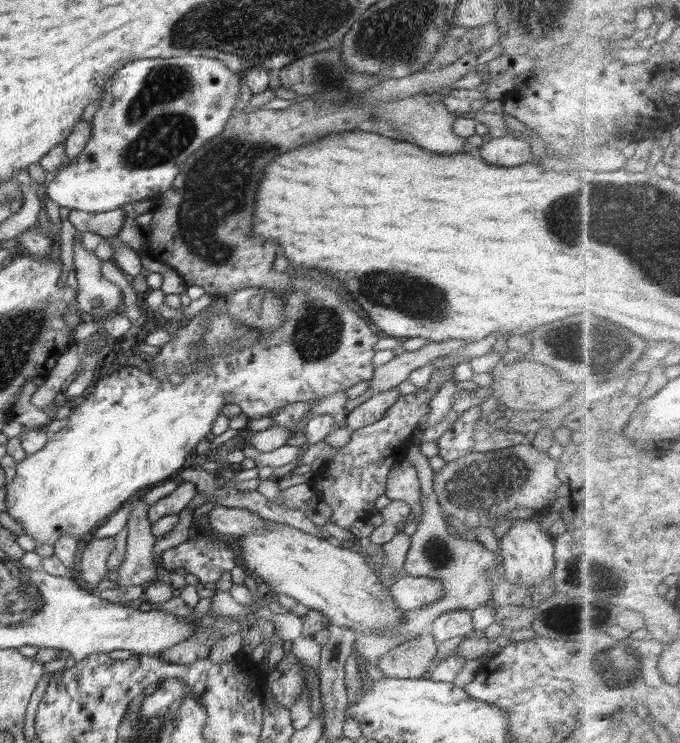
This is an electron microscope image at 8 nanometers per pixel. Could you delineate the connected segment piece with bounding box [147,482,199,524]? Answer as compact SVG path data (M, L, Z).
M182 482L172 494L158 500L147 511L148 521L151 524L171 515L178 515L199 493L194 482Z

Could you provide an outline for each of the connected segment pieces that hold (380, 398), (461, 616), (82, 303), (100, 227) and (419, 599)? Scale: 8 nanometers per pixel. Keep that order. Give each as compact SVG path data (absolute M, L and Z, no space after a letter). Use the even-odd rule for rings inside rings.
M395 388L373 394L345 416L346 428L354 432L366 425L378 422L400 396Z
M454 609L448 610L436 618L430 633L440 644L444 640L472 633L473 628L471 611Z
M80 239L76 240L72 252L78 282L76 306L89 319L121 314L124 306L122 290L102 275L100 265L95 251L88 251Z
M124 209L110 212L86 212L70 210L68 220L74 225L78 233L90 232L110 239L117 237L124 224Z
M400 576L388 588L392 600L400 608L418 609L438 601L443 595L443 585L438 579L426 579L425 577Z

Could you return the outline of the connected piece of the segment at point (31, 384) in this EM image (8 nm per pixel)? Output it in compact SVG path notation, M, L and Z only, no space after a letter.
M28 378L26 384L22 386L22 394L16 400L16 404L12 406L11 418L22 424L23 428L33 429L40 428L43 425L50 424L52 417L47 415L43 410L36 408L31 403L32 395L38 387L42 386L45 378Z

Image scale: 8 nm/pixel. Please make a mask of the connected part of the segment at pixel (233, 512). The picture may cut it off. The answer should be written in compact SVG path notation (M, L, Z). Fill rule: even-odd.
M214 506L207 515L210 527L215 534L231 534L239 537L252 531L262 531L267 528L266 520L260 519L256 514L245 509Z

